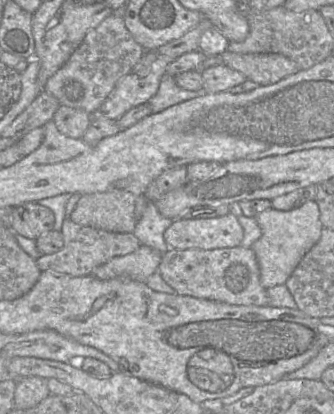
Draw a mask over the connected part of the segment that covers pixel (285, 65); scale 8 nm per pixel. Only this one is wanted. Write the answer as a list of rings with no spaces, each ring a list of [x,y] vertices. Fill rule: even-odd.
[[[225,51],[220,55],[222,64],[243,74],[258,86],[274,84],[299,67],[289,58],[277,53],[235,53]]]

